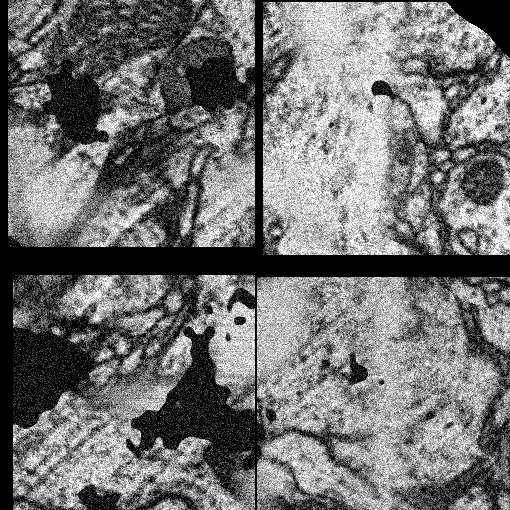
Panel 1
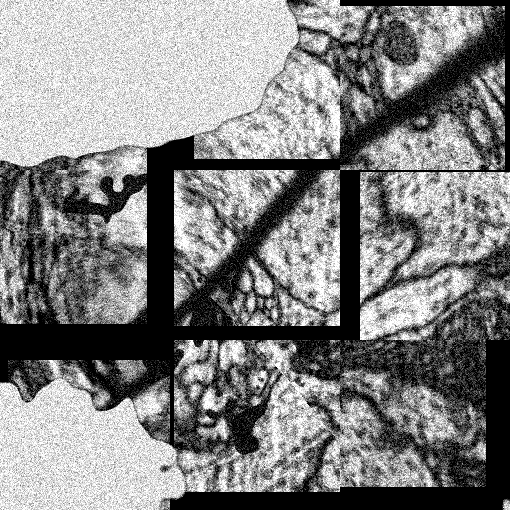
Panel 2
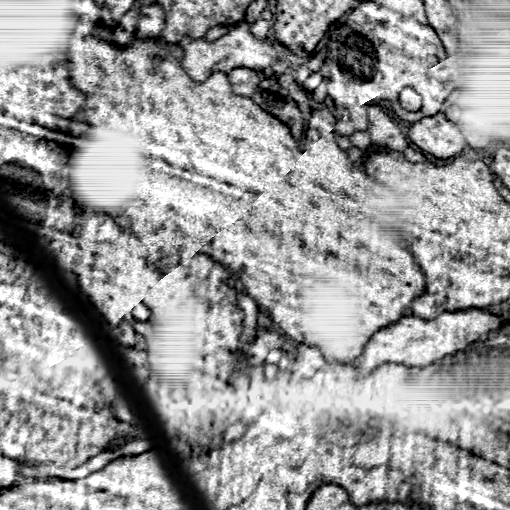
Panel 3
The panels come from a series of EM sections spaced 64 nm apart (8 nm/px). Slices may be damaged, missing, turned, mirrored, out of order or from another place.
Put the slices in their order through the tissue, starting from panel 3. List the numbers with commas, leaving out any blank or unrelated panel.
3, 1, 2

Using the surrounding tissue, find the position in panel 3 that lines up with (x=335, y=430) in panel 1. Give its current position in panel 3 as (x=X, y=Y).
(x=400, y=300)

